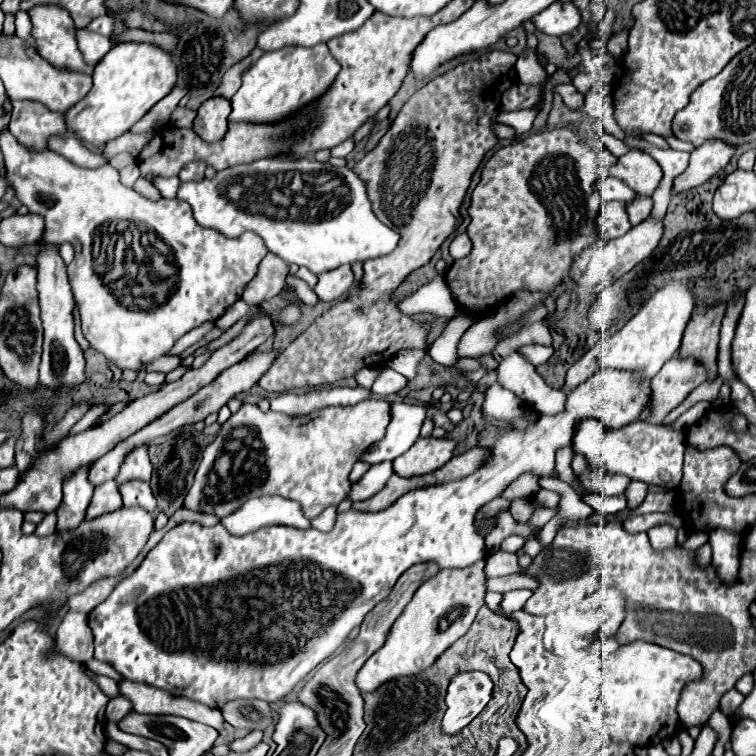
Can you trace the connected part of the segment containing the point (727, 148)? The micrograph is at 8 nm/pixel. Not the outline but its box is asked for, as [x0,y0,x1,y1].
[674,139,736,191]

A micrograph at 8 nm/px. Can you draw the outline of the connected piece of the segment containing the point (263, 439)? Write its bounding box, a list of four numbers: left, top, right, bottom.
[184,399,390,519]

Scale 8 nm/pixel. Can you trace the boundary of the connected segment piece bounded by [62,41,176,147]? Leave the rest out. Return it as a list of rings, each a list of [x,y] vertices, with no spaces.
[[[118,43],[112,47],[94,67],[94,85],[88,95],[70,107],[62,117],[80,141],[102,147],[108,141],[130,131],[130,127],[146,115],[146,111],[156,105],[162,97],[170,93],[176,81],[176,65],[164,49],[150,43]]]

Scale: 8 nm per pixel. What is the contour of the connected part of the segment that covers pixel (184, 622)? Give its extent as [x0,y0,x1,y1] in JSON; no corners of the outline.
[88,369,650,709]

